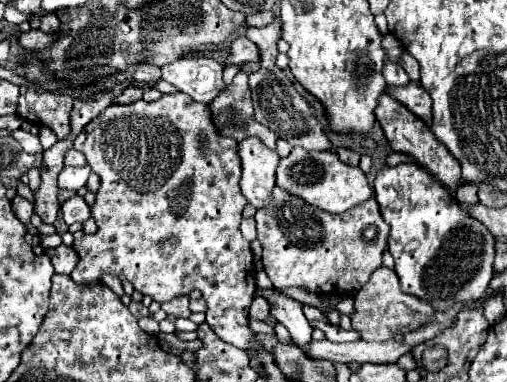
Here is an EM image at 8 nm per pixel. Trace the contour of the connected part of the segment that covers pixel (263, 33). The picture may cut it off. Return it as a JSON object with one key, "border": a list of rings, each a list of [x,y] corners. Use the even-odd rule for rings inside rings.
{"border":[[[275,20],[271,26],[265,28],[251,28],[247,26],[245,36],[259,46],[259,70],[249,76],[249,88],[253,96],[253,106],[255,106],[255,118],[273,130],[279,138],[287,140],[291,146],[301,146],[305,150],[331,150],[331,142],[327,138],[327,132],[321,128],[321,124],[315,118],[313,106],[295,90],[293,82],[287,78],[287,74],[275,66],[275,56],[277,56],[277,40],[281,38],[281,22]]]}

